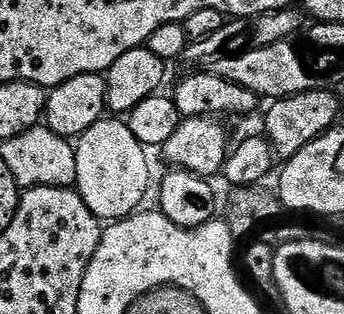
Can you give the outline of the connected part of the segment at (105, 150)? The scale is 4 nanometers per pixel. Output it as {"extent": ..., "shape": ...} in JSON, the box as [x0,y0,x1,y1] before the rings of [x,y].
{"extent":[75,118,151,222],"shape":[[[117,118],[97,121],[78,138],[75,152],[75,189],[95,217],[102,222],[114,222],[138,211],[149,188],[151,174],[146,147],[135,139],[128,123]]]}

